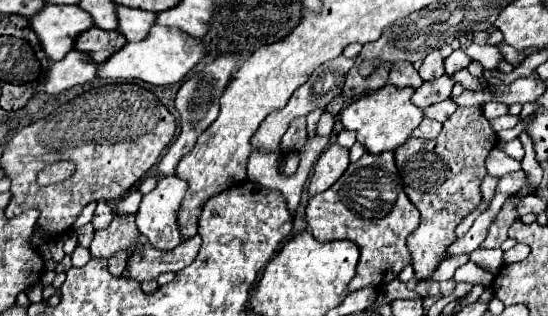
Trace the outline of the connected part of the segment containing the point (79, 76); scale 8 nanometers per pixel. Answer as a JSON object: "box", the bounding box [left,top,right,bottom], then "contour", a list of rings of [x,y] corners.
{"box":[42,50,98,94],"contour":[[[72,50],[68,52],[68,56],[64,56],[64,60],[50,64],[42,80],[42,88],[48,94],[58,94],[76,84],[90,82],[96,76],[96,68],[98,66],[90,60],[88,54]]]}

